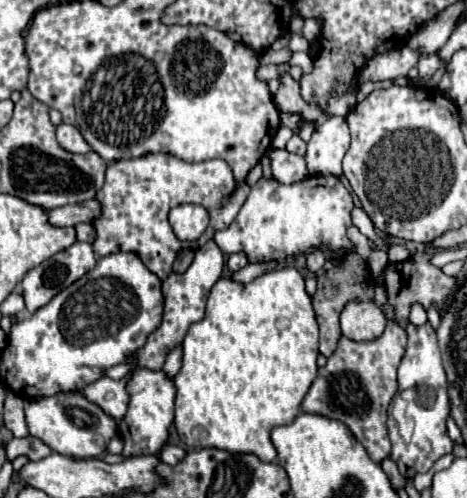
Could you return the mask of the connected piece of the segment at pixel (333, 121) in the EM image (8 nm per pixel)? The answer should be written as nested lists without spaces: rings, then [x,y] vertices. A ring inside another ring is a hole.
[[[332,116],[326,118],[322,124],[318,122],[314,128],[314,134],[308,142],[308,152],[306,152],[306,164],[308,164],[308,172],[314,176],[342,176],[342,158],[348,150],[350,144],[350,132],[346,126],[346,118],[344,116]]]

